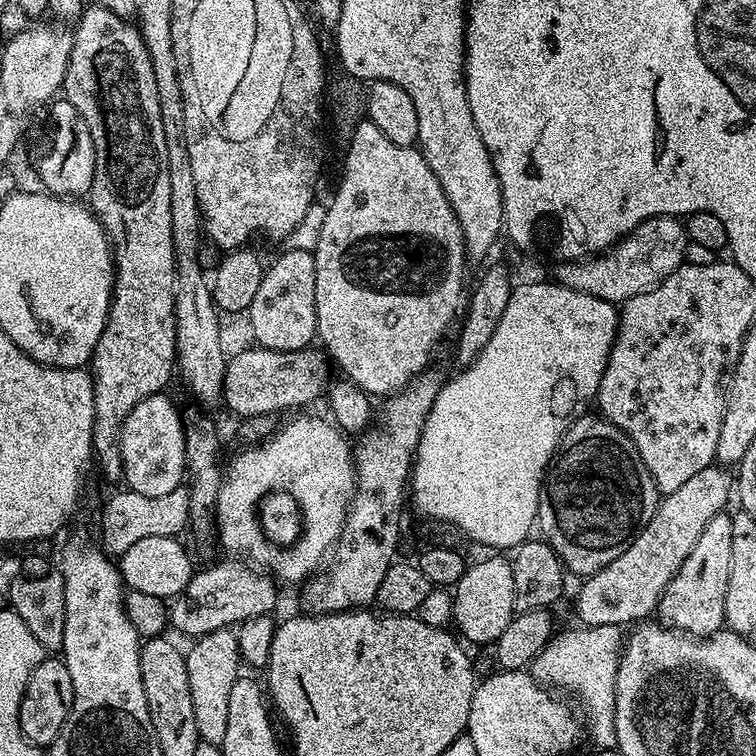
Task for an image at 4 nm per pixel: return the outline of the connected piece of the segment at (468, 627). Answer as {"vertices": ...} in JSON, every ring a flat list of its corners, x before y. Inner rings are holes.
{"vertices":[[488,554,485,560,480,560,477,564,469,563,465,567,462,578,455,584,452,592,452,624,469,645,491,645,500,637,502,630,510,626,516,611,514,570,507,555]]}

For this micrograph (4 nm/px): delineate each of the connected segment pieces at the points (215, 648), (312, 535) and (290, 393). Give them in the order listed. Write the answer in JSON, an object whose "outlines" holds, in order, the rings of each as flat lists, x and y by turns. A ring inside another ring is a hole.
{"outlines":[[[219,628,205,636,195,637,192,649,187,649,184,661,186,662,186,674,190,678,190,698,194,702,194,722,198,725,198,734,201,740,211,744,223,745,226,738,226,726,229,720,230,689,236,680,241,679,242,661,236,634,232,628]],[[308,414,293,415,296,416,293,420,286,421,281,428,279,425,267,438,253,443,256,444,253,448,233,458,220,481,215,527,218,544,228,551,225,553,247,558,253,565,267,569,277,581,285,580,297,586,303,585,335,549,348,513,348,503,356,490,354,452,344,441,345,433,327,419,304,415],[260,528,265,538,276,544,260,544]],[[251,346,245,352,240,352,236,357,227,361,224,370,224,391,222,393,223,403,228,403,228,408,232,412,237,412,243,418,254,416,271,417,272,412,284,412,287,408,292,410,304,410,307,404,312,404,316,399,325,395,329,387,328,368,330,360,323,351,305,350,303,352,279,352,259,346]]]}

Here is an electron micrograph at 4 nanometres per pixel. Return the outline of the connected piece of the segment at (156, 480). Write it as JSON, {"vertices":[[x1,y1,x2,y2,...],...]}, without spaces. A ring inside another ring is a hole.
{"vertices":[[168,394,151,396,138,402,138,406,130,410,120,435,123,483,128,483,125,485,131,491,143,496,170,494,170,490,181,487,186,476,184,432,185,421,182,416,180,420,180,412,172,405]]}

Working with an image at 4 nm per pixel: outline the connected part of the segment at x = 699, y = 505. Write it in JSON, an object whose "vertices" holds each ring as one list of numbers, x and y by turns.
{"vertices":[[724,466,707,468,694,474,694,478,689,478,679,490,667,493,654,510,654,518,650,518,648,525,637,534,634,542,630,542,630,546,625,552,618,558,614,558,614,562,610,562,610,566,602,566,602,570,598,570,581,583,580,592,574,598,574,604,576,604,576,616,580,619,577,621,583,627,593,628,611,624,617,626,630,624,629,626,632,626,651,617,648,616,651,612,653,615,657,611,666,586,672,581,674,574,678,574,682,562,686,562,686,558,690,558,690,550,694,550,694,542,698,542,698,538,702,538,702,530,706,530,706,526,710,526,710,518,714,518,729,507,727,505,728,495,731,492,733,495,734,492,734,476,733,473,731,476,728,472,731,471]]}

